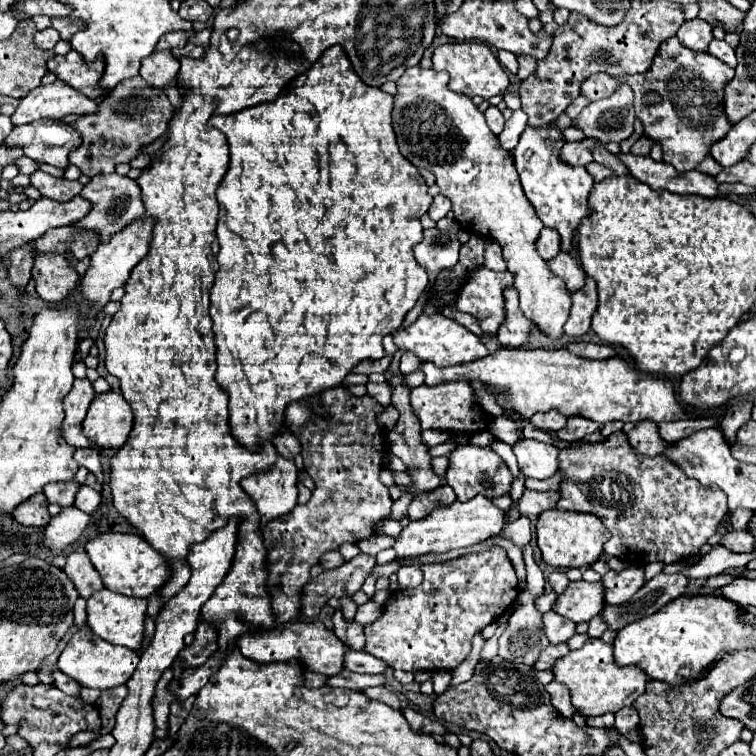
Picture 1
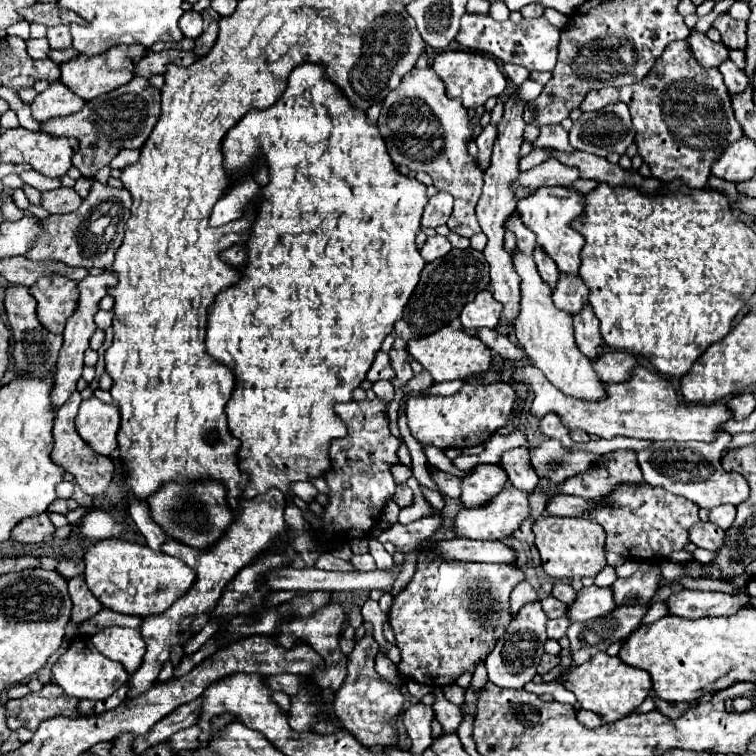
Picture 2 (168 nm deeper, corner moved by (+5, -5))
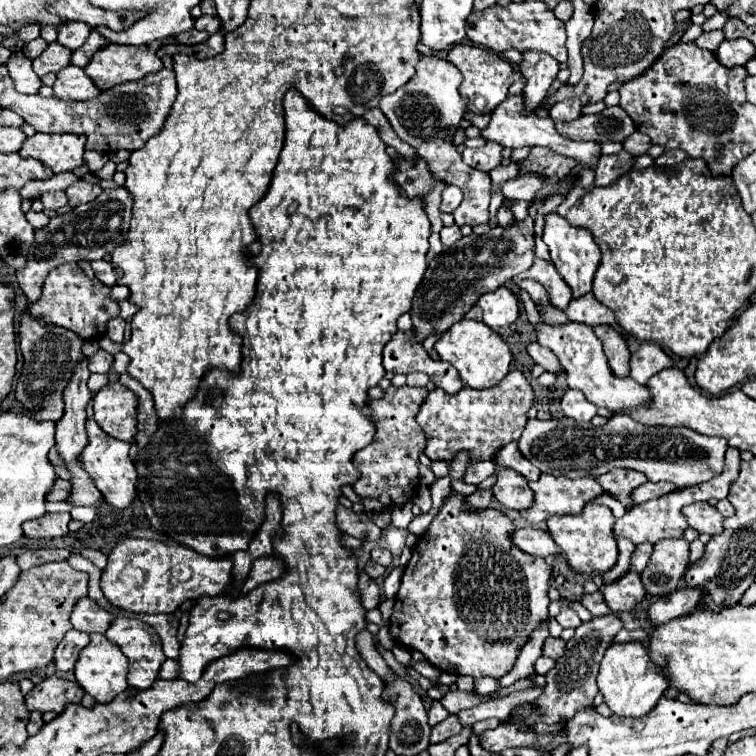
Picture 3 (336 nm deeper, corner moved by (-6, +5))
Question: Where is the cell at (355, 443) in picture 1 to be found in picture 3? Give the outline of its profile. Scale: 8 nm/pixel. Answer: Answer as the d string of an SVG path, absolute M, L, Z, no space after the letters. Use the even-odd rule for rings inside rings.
M390 385L384 399L370 401L370 409L374 411L376 421L376 437L368 447L354 455L354 465L358 467L358 471L362 471L360 479L354 483L354 491L360 497L374 497L380 499L384 505L392 507L400 507L412 499L416 491L416 479L412 481L412 477L418 477L418 473L414 471L418 471L418 457L426 447L426 437L416 423L416 415L426 397L428 389L424 387Z

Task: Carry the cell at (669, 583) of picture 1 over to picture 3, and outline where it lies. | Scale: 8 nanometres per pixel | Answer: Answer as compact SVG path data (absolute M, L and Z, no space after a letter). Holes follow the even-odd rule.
M596 617L590 623L582 623L576 629L574 637L566 643L566 651L556 661L556 667L544 675L546 677L544 691L534 703L530 703L534 711L530 713L528 719L522 719L518 725L522 729L530 729L536 733L558 733L564 727L564 723L574 717L576 711L594 707L594 697L598 693L598 685L596 685L598 665L604 657L604 651L610 647L614 635L620 629L622 629L622 621L616 617Z

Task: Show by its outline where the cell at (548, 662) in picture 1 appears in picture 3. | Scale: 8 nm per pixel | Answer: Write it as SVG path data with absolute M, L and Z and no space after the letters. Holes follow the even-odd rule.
M548 637L546 641L544 641L544 645L542 645L542 655L546 655L546 657L552 657L552 659L558 659L560 657L560 653L564 653L564 639L562 637Z

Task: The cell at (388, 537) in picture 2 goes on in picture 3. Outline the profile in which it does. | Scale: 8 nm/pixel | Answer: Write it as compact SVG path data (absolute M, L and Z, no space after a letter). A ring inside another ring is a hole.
M478 489L476 493L468 495L466 501L468 501L468 505L474 507L474 509L486 509L486 507L490 507L492 497L494 497L492 489Z

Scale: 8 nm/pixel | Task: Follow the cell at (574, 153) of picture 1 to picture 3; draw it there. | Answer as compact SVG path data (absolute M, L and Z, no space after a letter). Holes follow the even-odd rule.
M528 173L528 175L520 175L516 179L506 181L500 187L500 193L504 195L504 199L510 199L510 201L514 201L514 199L530 201L542 185L544 185L544 177L534 175L534 173Z

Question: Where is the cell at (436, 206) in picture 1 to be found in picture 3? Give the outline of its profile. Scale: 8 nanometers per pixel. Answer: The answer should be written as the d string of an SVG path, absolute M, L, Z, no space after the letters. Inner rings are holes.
M446 185L446 189L442 191L440 211L442 213L454 213L454 209L460 205L460 201L462 201L462 191L452 187L452 185Z

